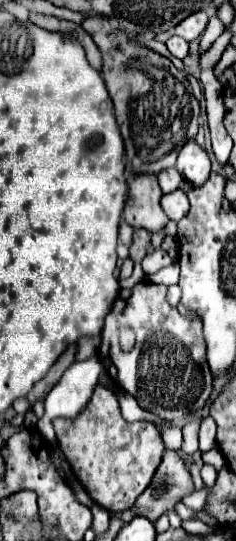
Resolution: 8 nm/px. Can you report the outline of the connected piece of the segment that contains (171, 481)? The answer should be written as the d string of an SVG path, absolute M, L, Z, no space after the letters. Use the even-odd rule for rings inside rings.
M165 450L163 460L147 486L147 490L137 498L135 506L123 512L111 514L111 518L121 518L131 522L135 516L147 516L155 522L161 514L173 510L173 506L187 494L191 494L191 476L175 450Z

